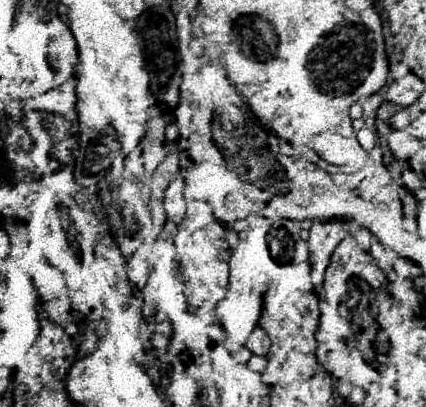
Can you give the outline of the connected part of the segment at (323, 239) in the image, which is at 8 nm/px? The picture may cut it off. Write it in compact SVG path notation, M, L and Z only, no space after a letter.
M313 221L307 229L307 261L311 265L311 283L317 289L323 283L323 273L329 265L329 257L343 237L349 233L347 221Z

